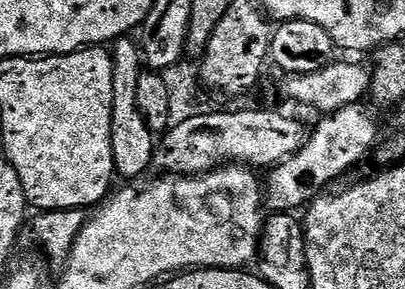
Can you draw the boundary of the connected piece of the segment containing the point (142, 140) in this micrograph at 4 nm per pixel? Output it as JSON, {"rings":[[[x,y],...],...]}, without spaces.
{"rings":[[[132,37],[118,38],[112,43],[113,71],[113,103],[111,104],[111,152],[113,153],[113,169],[125,178],[137,178],[145,169],[153,166],[155,149],[154,132],[144,122],[139,110],[136,88],[143,71],[143,50],[140,45],[133,43]]]}

